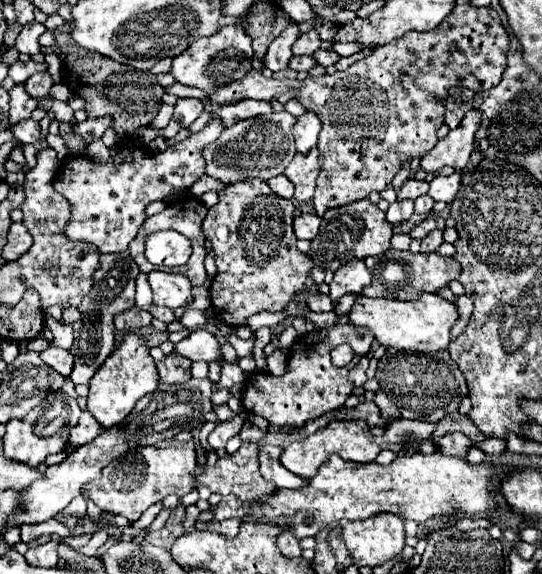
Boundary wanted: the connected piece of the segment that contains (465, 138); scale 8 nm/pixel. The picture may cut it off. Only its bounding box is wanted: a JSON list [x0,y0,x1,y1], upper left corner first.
[420,111,478,173]

